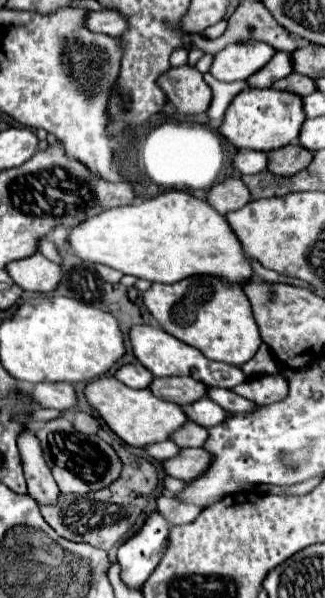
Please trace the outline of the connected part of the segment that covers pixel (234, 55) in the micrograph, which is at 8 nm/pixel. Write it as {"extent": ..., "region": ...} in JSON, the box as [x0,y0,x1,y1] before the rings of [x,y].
{"extent":[210,41,274,81],"region":[[[238,41],[226,45],[214,55],[210,73],[220,81],[240,81],[248,79],[252,73],[262,69],[272,57],[274,47],[260,41]]]}

